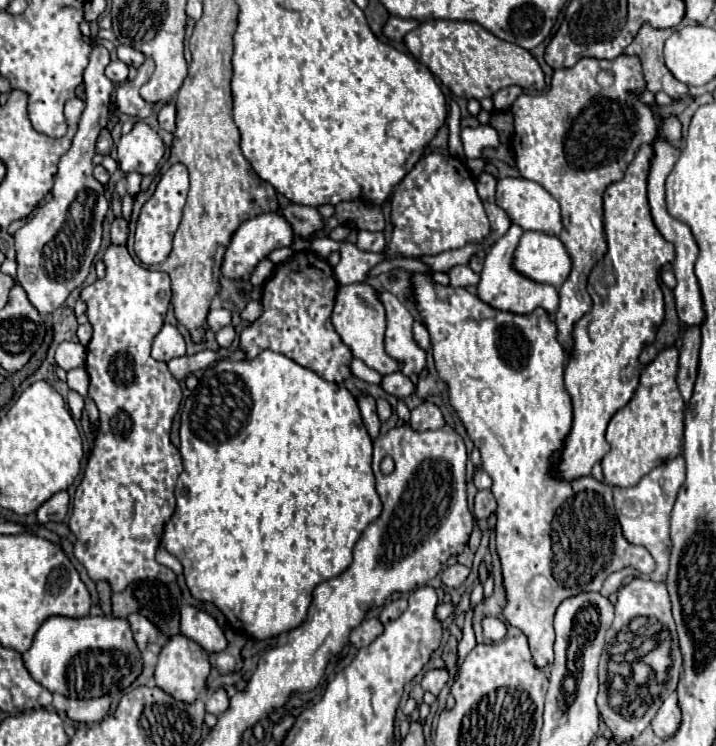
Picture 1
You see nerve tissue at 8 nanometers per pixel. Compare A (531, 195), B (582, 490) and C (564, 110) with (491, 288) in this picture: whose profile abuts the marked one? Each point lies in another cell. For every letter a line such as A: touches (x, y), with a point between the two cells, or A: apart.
A: touches (519, 225)
B: touches (509, 310)
C: touches (557, 302)

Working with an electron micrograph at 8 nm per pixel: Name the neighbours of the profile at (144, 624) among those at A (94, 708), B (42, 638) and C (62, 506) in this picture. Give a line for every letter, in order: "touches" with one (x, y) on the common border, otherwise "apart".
A: apart
B: touches (133, 635)
C: apart

